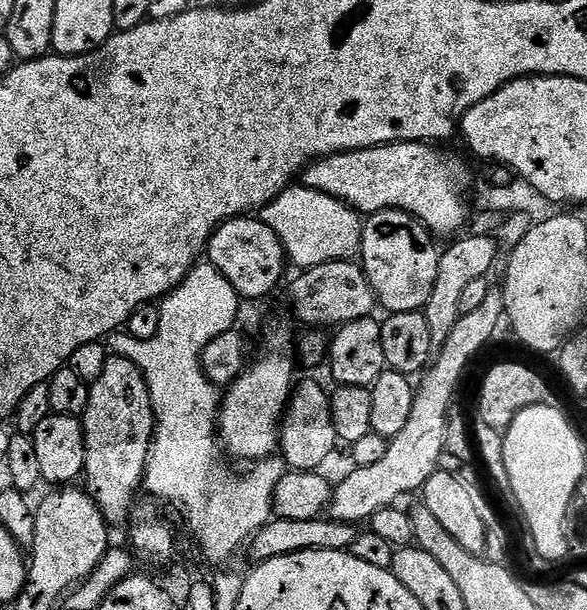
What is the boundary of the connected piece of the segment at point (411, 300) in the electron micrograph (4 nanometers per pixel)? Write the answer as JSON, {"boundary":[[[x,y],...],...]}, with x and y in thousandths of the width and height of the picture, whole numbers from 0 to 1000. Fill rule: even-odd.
{"boundary":[[[647,344],[620,359],[612,430],[651,510],[664,516],[722,510],[734,472],[741,472],[741,452],[748,452],[751,410],[738,397],[731,375],[685,344]]]}

